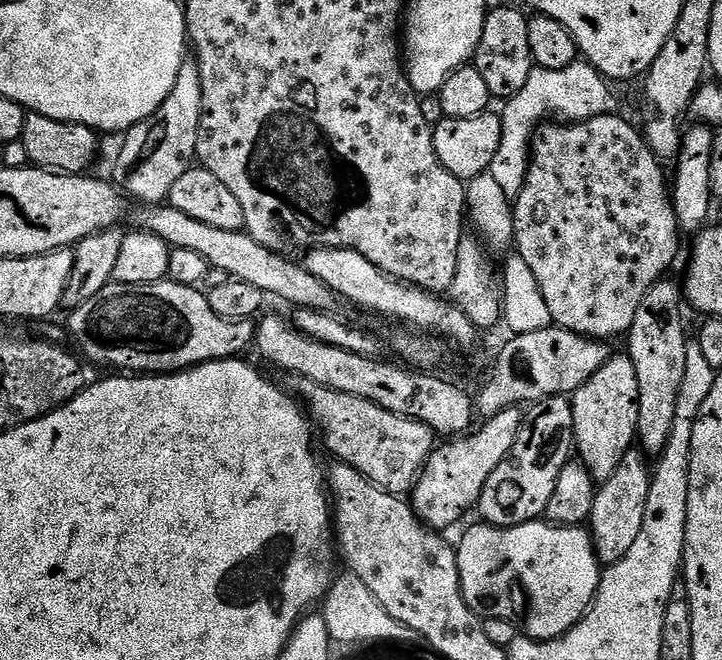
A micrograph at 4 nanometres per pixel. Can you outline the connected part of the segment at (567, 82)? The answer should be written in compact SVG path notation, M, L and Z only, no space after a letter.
M577 60L561 70L532 68L522 90L501 107L502 137L488 171L509 199L514 200L525 184L528 162L531 160L531 141L540 124L551 119L551 114L568 122L613 115L619 108L610 87L611 83L585 60Z

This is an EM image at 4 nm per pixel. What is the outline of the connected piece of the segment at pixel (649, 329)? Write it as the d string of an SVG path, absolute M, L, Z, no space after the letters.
M669 278L660 279L642 298L642 306L638 306L638 314L634 314L634 322L626 334L628 348L626 354L634 362L634 370L638 374L638 444L649 457L659 457L670 438L670 429L674 426L674 408L678 406L678 389L682 387L682 374L686 374L686 346L689 337L684 337L684 316L680 313L682 304L682 288Z

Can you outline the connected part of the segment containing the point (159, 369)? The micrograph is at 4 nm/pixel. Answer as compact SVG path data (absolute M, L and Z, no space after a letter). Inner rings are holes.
M165 278L153 284L106 285L90 302L71 309L68 320L76 331L84 348L96 360L105 360L108 364L117 364L117 369L132 374L167 374L183 372L185 368L194 368L211 360L234 360L245 355L247 348L253 347L256 339L256 324L252 320L231 320L214 312L214 306L199 287L191 288L178 284L171 278Z

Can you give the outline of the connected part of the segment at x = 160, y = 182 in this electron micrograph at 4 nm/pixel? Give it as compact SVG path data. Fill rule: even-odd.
M188 58L178 70L178 79L174 81L174 90L170 90L166 102L162 102L162 106L158 106L158 110L154 110L154 114L150 114L150 118L138 122L134 127L128 129L123 137L124 145L120 148L120 157L116 160L116 168L124 175L122 188L131 199L133 196L134 199L141 200L144 206L160 206L167 201L168 192L174 186L174 182L178 182L178 178L182 178L182 174L186 174L186 170L193 167L196 160L198 122L201 118L202 78L195 59Z

